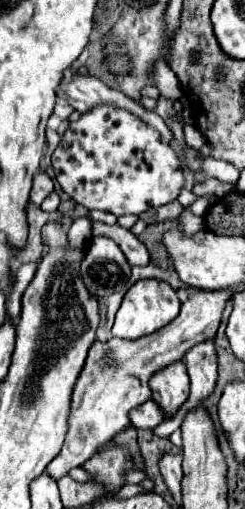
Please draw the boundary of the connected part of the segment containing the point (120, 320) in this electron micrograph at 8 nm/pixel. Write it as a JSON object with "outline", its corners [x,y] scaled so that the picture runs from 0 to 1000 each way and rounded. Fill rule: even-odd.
{"outline":[[[576,548],[510,576],[494,591],[461,635],[461,658],[486,666],[567,666],[584,658],[633,654],[731,619],[731,599],[739,595],[722,587],[722,576],[690,556],[657,548]]]}

